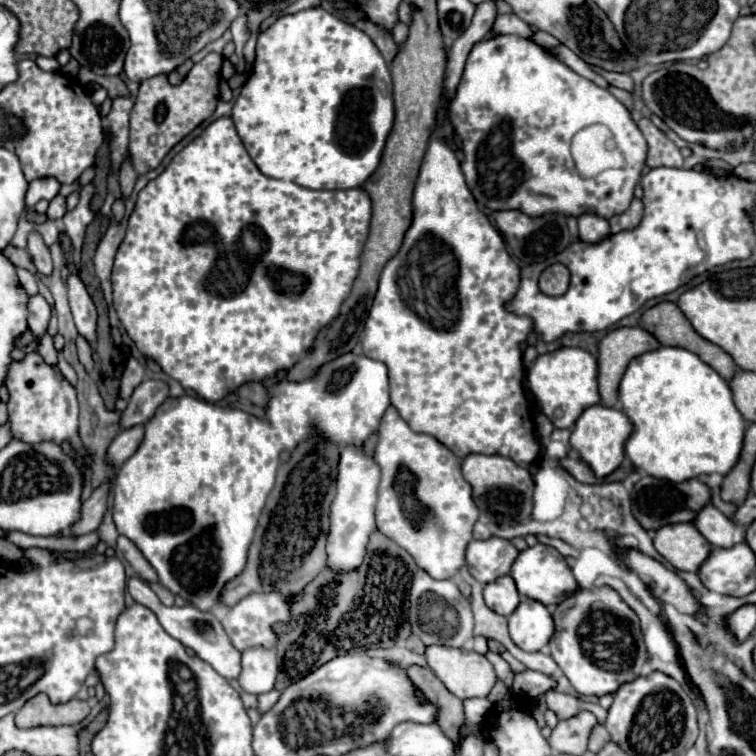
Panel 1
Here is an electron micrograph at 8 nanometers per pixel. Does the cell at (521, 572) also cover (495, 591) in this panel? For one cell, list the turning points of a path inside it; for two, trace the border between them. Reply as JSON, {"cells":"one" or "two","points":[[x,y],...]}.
{"cells":"two","points":[[509,575],[512,577],[514,584],[516,584],[516,588],[518,589],[519,595],[521,597]]}

